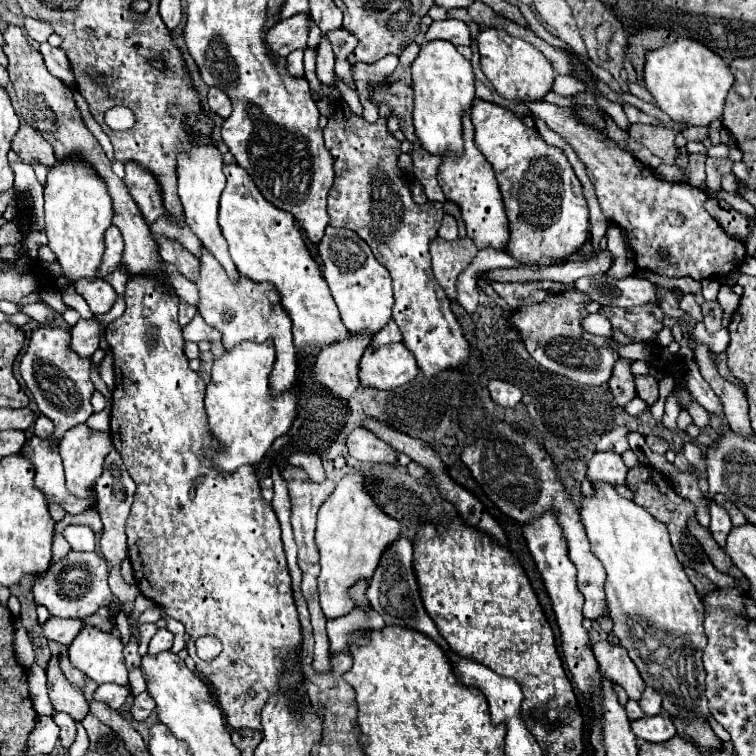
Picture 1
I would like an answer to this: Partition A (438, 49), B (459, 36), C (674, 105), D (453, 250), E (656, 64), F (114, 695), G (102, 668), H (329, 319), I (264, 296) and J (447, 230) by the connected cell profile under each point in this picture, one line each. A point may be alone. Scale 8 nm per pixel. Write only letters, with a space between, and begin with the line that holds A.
A
B
C E
D
F
G
H
I
J

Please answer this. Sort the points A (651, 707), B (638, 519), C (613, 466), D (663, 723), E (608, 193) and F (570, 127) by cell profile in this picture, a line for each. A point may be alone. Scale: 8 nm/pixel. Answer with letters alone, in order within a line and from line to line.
A
B
C
D
E F

